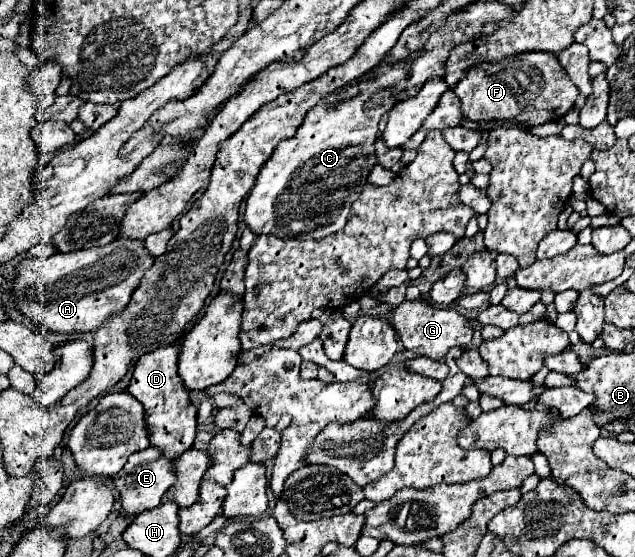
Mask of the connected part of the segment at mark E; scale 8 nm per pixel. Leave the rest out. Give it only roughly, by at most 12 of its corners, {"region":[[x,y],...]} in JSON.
{"region":[[151,446],[113,476],[119,514],[157,508],[173,482],[171,460]]}

